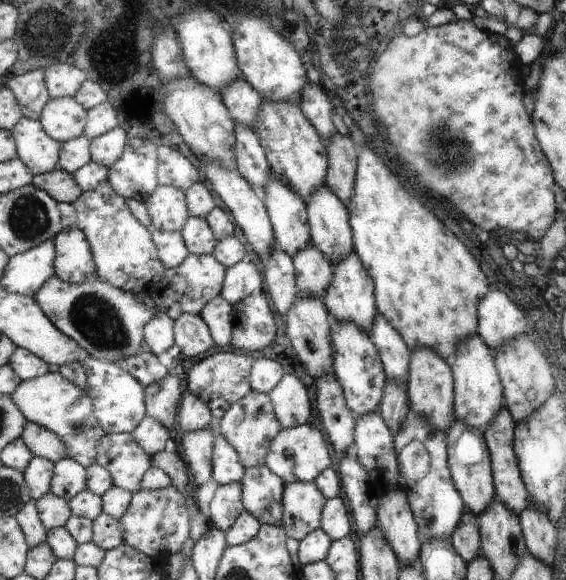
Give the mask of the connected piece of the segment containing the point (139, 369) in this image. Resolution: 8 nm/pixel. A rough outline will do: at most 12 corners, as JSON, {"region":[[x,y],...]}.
{"region":[[149,349],[127,367],[145,388],[165,380],[172,370]]}

